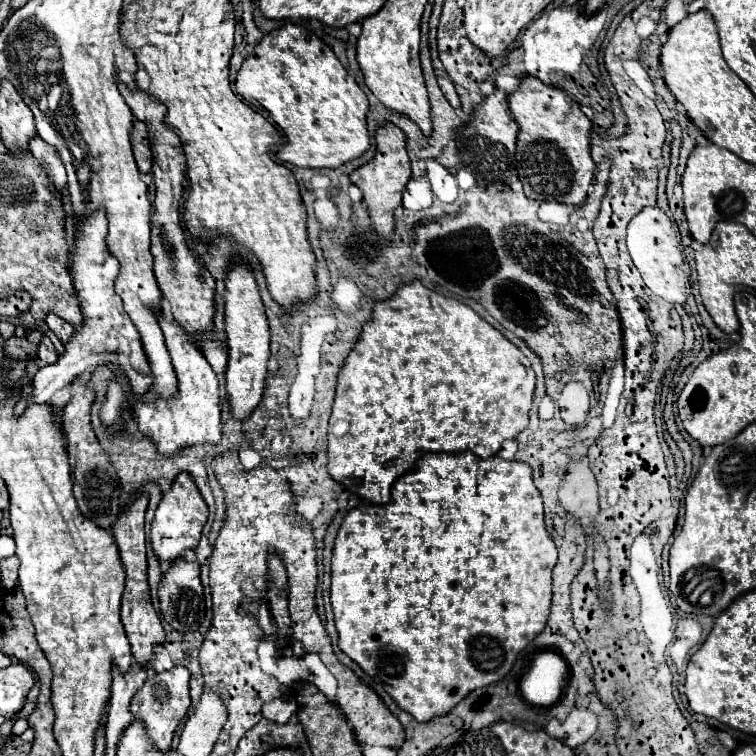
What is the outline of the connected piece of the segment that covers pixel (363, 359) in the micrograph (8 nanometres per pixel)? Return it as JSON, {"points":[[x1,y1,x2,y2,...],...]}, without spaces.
{"points":[[420,280,402,284,392,294,392,298,378,300,374,304,372,318,364,324,358,342,354,344,344,366,340,368,338,384,336,384,336,398,334,398,330,428,328,428,328,472,336,482,340,482,352,494,372,504,384,504,390,500,392,484,404,472,411,470,416,461,428,452,436,454,436,452,466,452,468,450,480,458,490,458,498,454,504,440,516,438,528,426,528,410,530,410,532,396,534,396,534,384,536,384,536,376,534,376,534,370,530,368,528,358,512,342,508,342,496,328,484,322,472,308,468,308,466,304,454,298,446,298,442,294,428,290,426,286,420,284]]}

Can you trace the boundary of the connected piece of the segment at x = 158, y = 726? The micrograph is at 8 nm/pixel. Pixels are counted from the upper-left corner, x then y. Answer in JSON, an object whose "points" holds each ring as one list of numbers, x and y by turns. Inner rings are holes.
{"points":[[174,666,170,672,156,672,152,674,144,686,132,698,132,714,134,718,146,724,148,736,152,738,154,746,160,750,168,750,174,738,174,732,180,720,186,716,190,708,190,674,184,666]]}

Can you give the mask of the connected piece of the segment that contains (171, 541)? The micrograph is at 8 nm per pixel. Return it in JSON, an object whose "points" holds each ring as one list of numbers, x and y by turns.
{"points":[[180,472,172,484,172,488,162,496,154,520,152,520,152,532,150,532,150,540,152,540,152,548,158,556,158,560,162,564,170,564,174,560,178,560,180,556,184,556,186,550,194,550,198,546,202,528,208,520,208,506,204,502,204,498,200,496,198,486,194,484,192,476,188,472]]}

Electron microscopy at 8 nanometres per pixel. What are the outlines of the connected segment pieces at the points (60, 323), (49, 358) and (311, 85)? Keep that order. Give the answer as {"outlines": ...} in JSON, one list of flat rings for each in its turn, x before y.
{"outlines":[[[48,314,46,316,46,324,48,324,48,328,66,344,68,340,70,340,70,336,74,334,74,326,72,324,68,324,68,322,64,322,60,316,56,316,56,314]],[[48,336,42,338,40,342,40,348,38,348,38,358,44,362,44,364,54,364,58,360,58,352,54,350,54,344]],[[286,24,266,34,254,48,254,56,250,54,242,62,242,68,236,76,236,92,249,104,262,104,270,112,270,118,282,128,286,144,276,154,282,162,290,162,302,168,338,168,362,156,370,148,366,130,366,94,340,64,332,48,302,26]]]}

